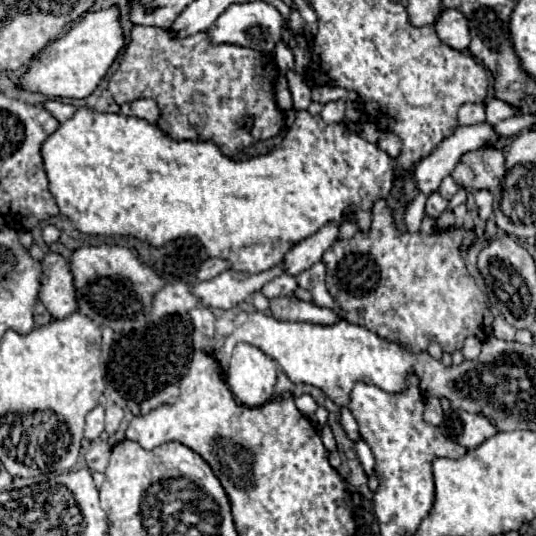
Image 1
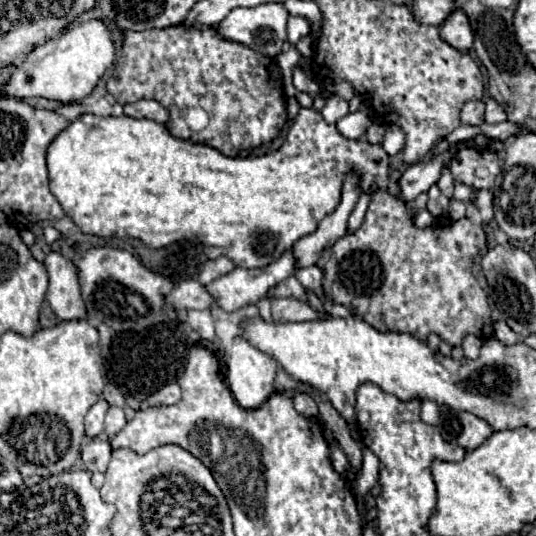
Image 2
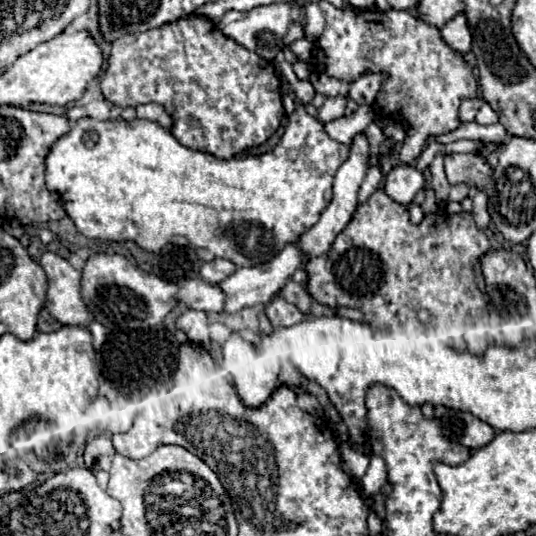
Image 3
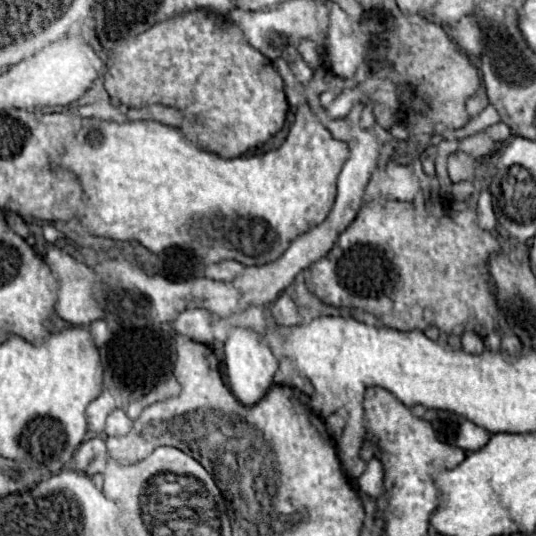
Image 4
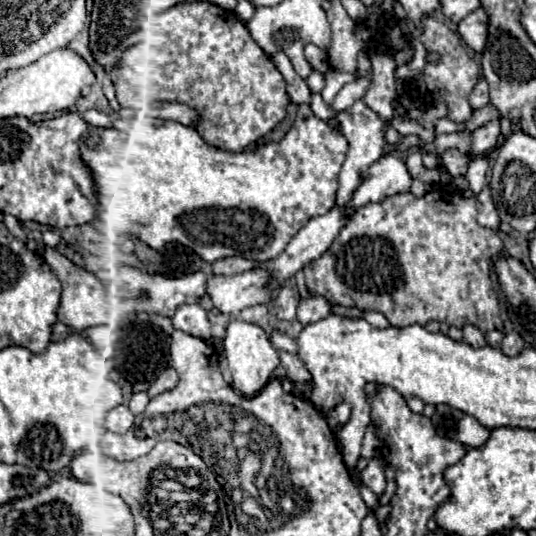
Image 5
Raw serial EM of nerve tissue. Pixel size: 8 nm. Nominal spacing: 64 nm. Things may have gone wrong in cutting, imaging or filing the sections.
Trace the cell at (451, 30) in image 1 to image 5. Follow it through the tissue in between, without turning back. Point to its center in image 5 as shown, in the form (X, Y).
(473, 29)

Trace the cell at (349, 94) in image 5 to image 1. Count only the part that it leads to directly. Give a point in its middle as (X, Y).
(333, 113)

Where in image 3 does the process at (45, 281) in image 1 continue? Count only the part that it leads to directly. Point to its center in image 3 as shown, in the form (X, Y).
(63, 301)

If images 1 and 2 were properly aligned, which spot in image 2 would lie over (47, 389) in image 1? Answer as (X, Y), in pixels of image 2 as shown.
(47, 389)

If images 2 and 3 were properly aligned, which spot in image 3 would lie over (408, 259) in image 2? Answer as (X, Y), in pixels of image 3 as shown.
(403, 260)

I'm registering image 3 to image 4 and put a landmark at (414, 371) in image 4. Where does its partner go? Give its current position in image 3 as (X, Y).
(419, 370)

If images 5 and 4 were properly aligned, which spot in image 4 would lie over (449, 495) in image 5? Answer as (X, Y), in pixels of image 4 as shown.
(448, 500)

